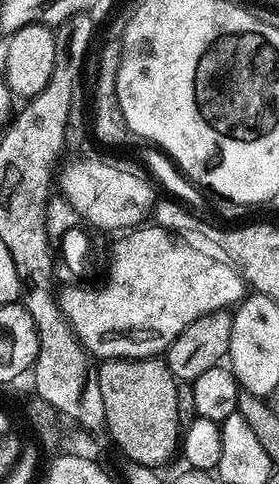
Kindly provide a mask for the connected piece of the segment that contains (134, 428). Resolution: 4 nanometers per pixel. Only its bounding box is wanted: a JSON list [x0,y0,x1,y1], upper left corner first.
[96,356,180,468]

